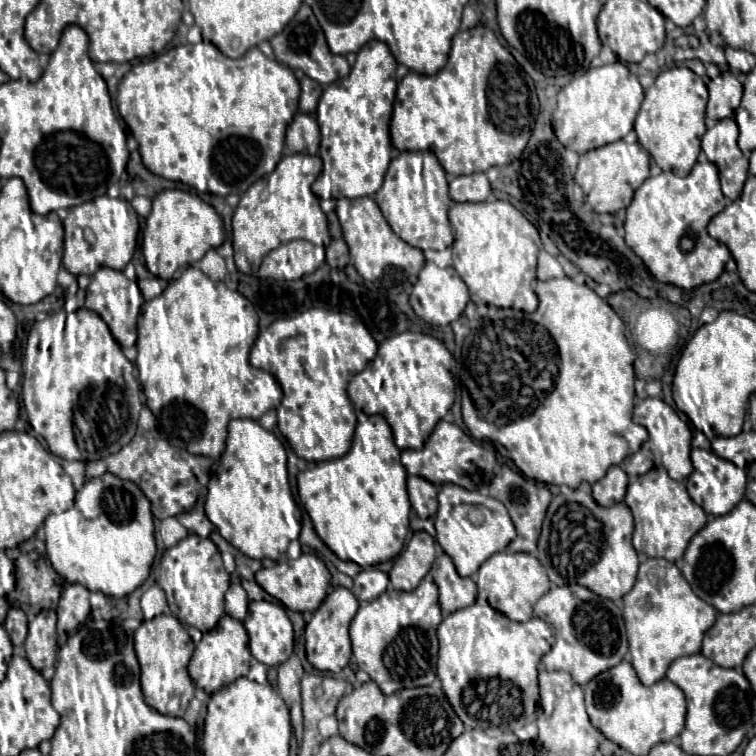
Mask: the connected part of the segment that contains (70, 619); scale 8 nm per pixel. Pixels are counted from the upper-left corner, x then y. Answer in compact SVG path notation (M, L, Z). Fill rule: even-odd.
M66 584L58 604L58 632L68 634L90 614L90 592L82 584Z

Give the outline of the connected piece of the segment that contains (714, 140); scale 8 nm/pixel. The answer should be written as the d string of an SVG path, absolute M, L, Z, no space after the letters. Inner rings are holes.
M732 118L718 120L702 136L702 150L708 160L718 166L722 192L730 200L742 194L742 186L748 178L748 158L740 152L736 140L738 124Z

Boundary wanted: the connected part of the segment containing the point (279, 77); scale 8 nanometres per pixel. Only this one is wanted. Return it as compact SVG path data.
M202 40L198 44L174 46L162 54L154 56L152 60L144 60L144 62L138 62L136 66L132 66L132 70L122 78L122 82L118 86L118 98L115 103L119 116L126 123L128 130L132 132L132 136L138 140L142 162L150 172L154 172L156 176L174 180L174 182L182 182L199 194L210 193L225 197L227 194L242 196L258 178L262 178L264 174L270 174L276 168L276 164L282 156L282 148L284 148L286 126L298 112L298 96L300 96L300 84L298 84L294 72L286 64L280 64L280 62L264 56L258 48L250 48L242 58L232 60L232 58L224 56L212 42Z

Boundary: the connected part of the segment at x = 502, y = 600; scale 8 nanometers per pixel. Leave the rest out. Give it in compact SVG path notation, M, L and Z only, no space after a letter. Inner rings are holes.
M496 552L490 556L478 570L478 590L484 590L488 596L488 602L492 608L502 612L504 616L510 616L510 620L526 622L532 618L532 608L538 602L542 594L550 590L550 580L546 576L546 570L542 568L540 560L532 554L524 552Z

